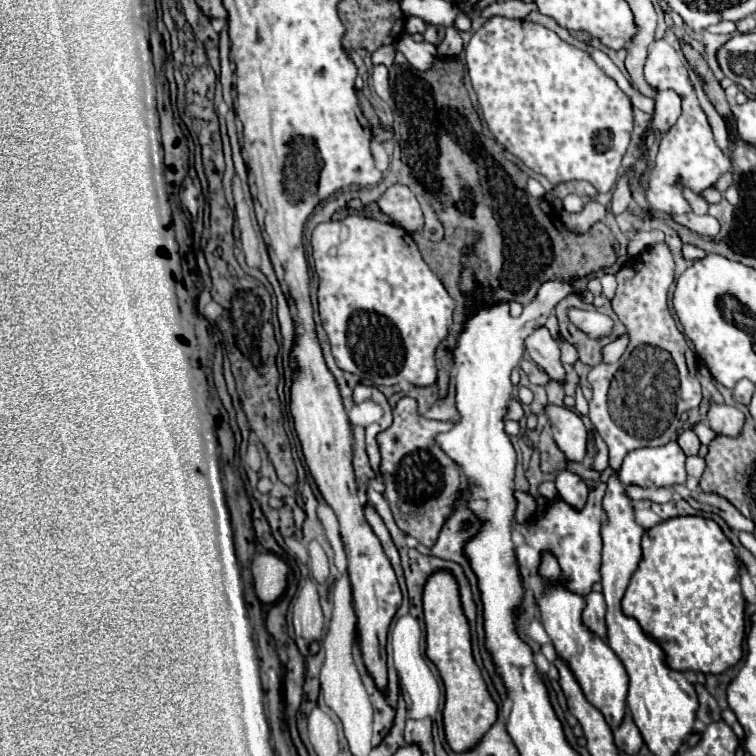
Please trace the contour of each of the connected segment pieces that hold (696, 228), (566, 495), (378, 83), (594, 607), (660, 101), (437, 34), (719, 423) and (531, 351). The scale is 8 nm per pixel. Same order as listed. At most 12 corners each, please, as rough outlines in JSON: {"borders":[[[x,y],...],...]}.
{"borders":[[[672,215],[672,219],[702,237],[716,237],[718,219],[712,215]],[[562,471],[556,491],[576,511],[584,509],[588,487],[578,475]],[[376,65],[372,85],[380,99],[390,97],[388,69]],[[598,591],[586,595],[584,625],[606,637],[606,601]],[[658,91],[650,127],[666,133],[682,113],[676,91]],[[428,25],[422,33],[424,41],[438,45],[444,27]],[[712,403],[706,419],[714,433],[740,435],[746,417],[726,403]],[[538,327],[526,351],[548,377],[566,383],[558,343]]]}

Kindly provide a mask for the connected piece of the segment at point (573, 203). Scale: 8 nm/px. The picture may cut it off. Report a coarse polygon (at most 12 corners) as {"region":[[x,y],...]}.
{"region":[[568,195],[562,203],[570,213],[584,209],[584,199]]}

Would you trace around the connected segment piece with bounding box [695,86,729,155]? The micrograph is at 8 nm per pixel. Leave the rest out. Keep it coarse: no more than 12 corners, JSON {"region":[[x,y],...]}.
{"region":[[695,86],[717,145],[728,155],[726,121],[718,114],[701,86]]}

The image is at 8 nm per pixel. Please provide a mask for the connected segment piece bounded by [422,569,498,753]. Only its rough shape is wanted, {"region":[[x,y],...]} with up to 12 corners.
{"region":[[456,577],[424,585],[426,657],[446,689],[444,733],[472,751],[498,719],[472,657]]}

